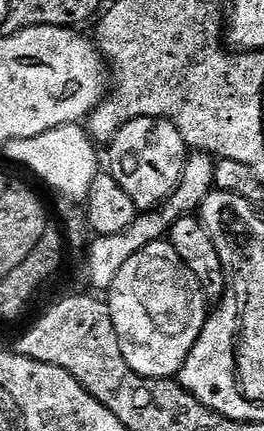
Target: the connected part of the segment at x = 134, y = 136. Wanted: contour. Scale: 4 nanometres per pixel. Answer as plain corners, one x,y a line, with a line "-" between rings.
139,117
129,121
119,132
111,138
109,144
111,150
111,167
109,174
129,193
133,205
137,205
140,212
153,211
162,207
163,203
177,189
177,185
183,176
183,166
187,163
189,148
181,137
181,133
168,119
153,119
151,117

